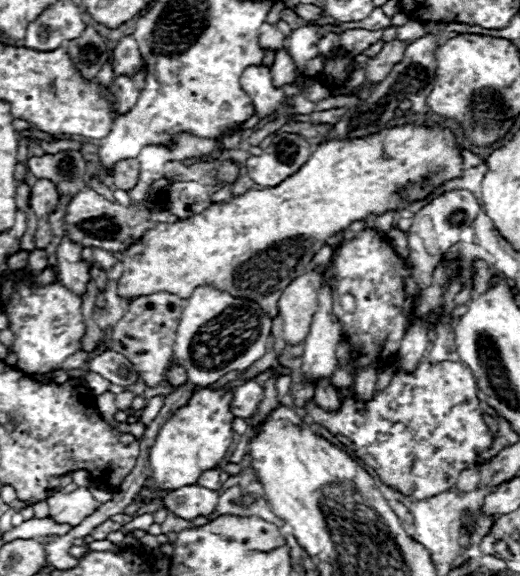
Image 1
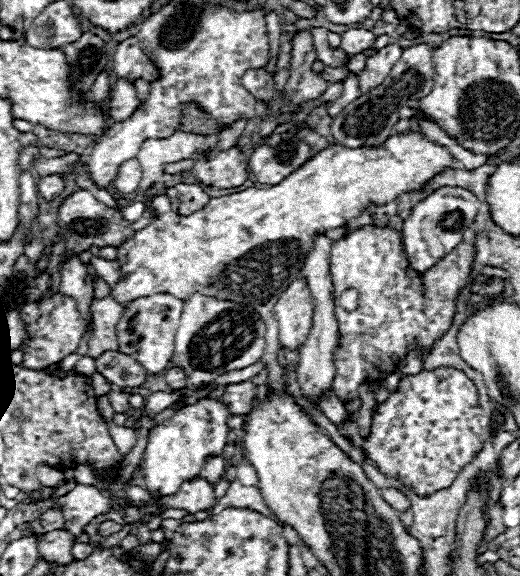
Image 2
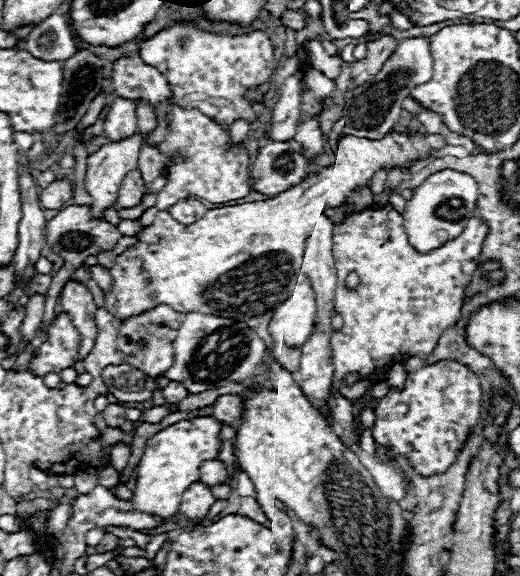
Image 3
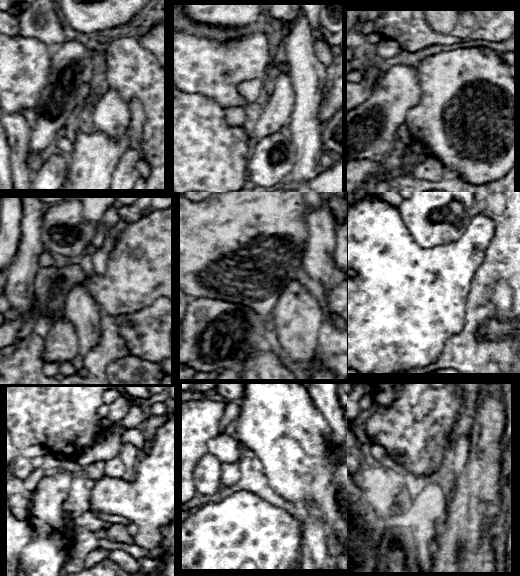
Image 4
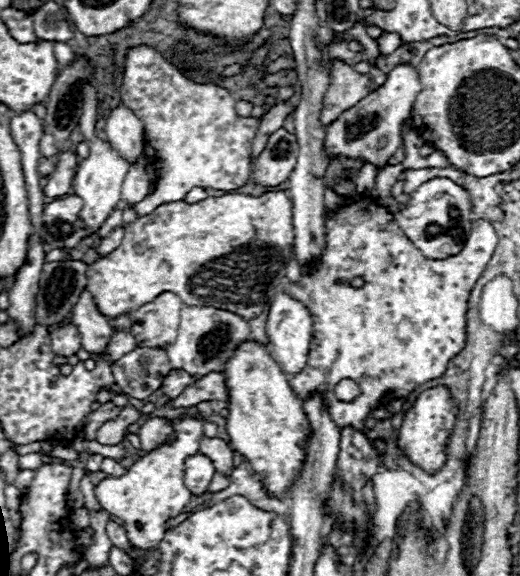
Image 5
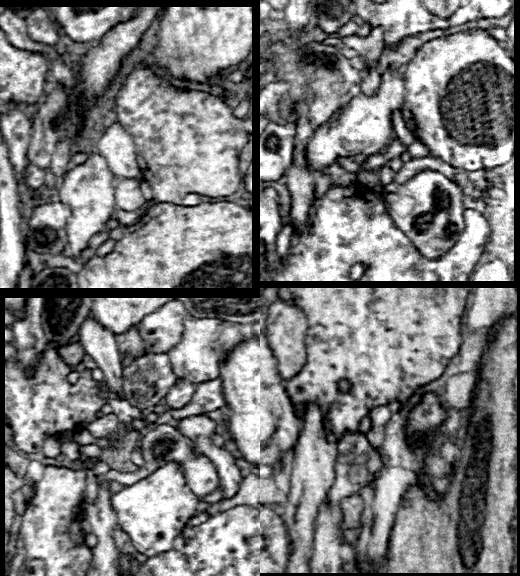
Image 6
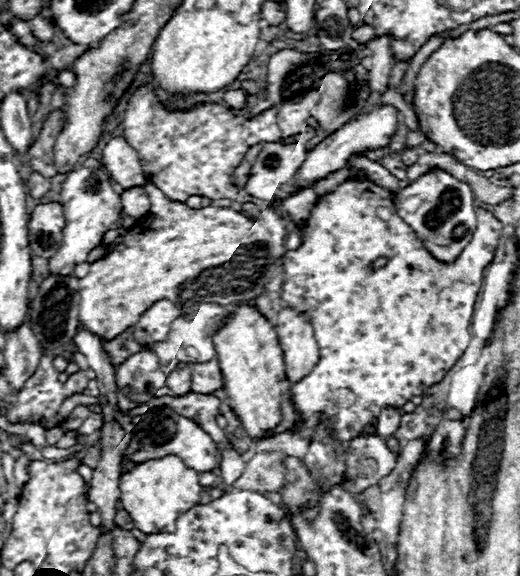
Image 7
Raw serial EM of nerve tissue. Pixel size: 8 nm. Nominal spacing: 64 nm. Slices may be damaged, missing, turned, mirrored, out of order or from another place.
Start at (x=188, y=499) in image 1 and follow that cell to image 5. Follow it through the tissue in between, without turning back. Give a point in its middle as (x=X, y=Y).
(x=199, y=473)

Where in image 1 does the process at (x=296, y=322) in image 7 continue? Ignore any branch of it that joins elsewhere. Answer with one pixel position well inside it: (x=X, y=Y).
(x=298, y=304)

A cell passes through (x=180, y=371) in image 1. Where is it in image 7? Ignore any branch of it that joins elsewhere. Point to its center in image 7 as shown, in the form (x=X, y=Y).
(x=180, y=381)

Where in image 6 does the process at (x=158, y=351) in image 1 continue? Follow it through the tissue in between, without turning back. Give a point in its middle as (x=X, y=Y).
(x=162, y=332)

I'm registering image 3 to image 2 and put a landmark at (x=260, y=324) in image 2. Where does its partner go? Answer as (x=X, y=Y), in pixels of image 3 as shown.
(x=259, y=336)

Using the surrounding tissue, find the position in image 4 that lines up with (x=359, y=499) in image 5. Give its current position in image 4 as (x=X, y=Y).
(x=350, y=494)

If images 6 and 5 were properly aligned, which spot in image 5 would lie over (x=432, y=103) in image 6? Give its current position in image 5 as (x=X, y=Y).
(x=439, y=110)

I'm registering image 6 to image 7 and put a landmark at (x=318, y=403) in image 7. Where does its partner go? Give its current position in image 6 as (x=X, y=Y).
(x=310, y=409)

